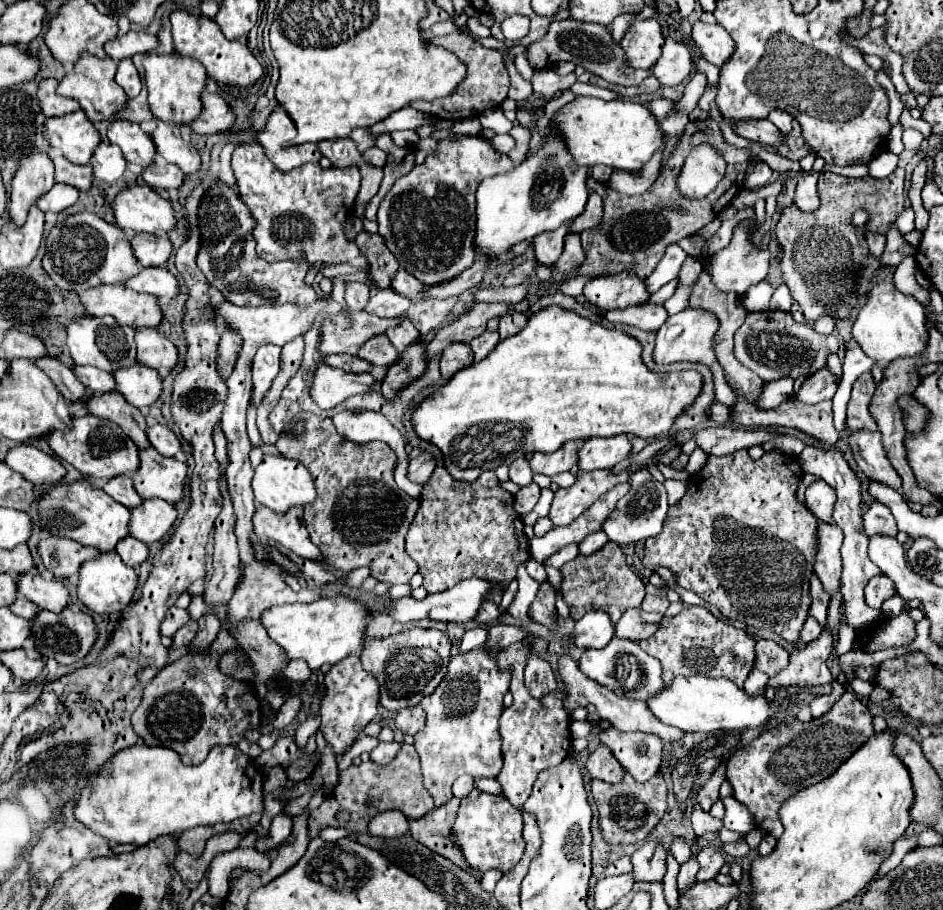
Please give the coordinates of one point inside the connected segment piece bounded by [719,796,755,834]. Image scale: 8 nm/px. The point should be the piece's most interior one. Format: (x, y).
(739, 819)

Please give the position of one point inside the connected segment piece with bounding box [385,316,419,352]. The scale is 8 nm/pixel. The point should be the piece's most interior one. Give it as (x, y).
(401, 336)

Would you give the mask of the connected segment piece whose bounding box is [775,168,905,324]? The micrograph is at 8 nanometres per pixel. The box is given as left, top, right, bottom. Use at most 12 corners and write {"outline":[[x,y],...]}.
{"outline":[[905,170],[819,176],[821,208],[783,208],[781,270],[811,324],[849,320],[869,254],[853,210],[885,234]]}

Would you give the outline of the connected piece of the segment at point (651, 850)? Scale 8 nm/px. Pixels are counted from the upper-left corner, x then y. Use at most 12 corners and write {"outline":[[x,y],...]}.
{"outline":[[645,840],[631,854],[633,882],[661,882],[667,850]]}

